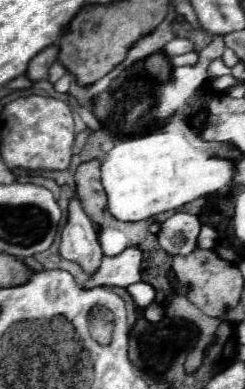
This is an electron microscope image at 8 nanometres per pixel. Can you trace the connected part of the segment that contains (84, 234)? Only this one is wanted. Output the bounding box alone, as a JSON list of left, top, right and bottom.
[59,197,103,273]

